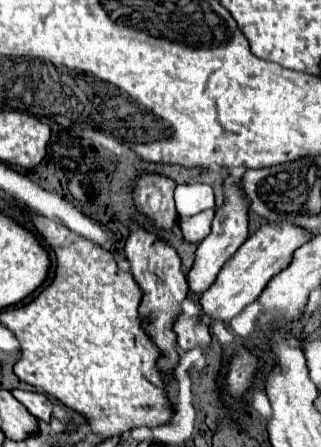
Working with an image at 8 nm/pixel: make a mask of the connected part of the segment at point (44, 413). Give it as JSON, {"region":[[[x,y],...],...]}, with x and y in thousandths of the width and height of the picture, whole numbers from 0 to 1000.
{"region":[[[40,870],[34,875],[40,888],[78,906],[78,915],[115,933],[115,937],[134,937],[134,942],[153,942],[159,937],[159,924],[165,924],[165,911],[146,893],[146,884],[134,879],[109,879],[109,875],[65,875],[65,870]]]}

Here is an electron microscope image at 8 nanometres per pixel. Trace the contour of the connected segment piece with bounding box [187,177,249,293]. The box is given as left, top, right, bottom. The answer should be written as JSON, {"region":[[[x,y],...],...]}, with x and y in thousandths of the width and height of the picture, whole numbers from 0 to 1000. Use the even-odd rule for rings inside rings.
{"region":[[[707,396],[701,405],[701,454],[688,468],[670,472],[670,490],[664,490],[664,512],[651,521],[651,530],[639,530],[614,562],[607,562],[607,588],[595,597],[595,606],[583,611],[583,638],[595,655],[632,655],[632,647],[645,647],[645,638],[657,638],[657,629],[670,629],[670,611],[682,611],[682,602],[695,597],[701,584],[713,584],[732,562],[769,539],[769,445],[745,432],[745,418],[732,409],[726,396]]]}

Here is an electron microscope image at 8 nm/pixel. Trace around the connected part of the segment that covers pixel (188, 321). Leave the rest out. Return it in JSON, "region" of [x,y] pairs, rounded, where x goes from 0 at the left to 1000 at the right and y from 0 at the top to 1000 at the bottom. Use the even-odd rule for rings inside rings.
{"region":[[[558,709],[545,723],[545,745],[558,745],[551,767],[570,785],[607,781],[607,776],[639,776],[657,767],[651,749],[651,727],[607,727],[607,709]]]}

